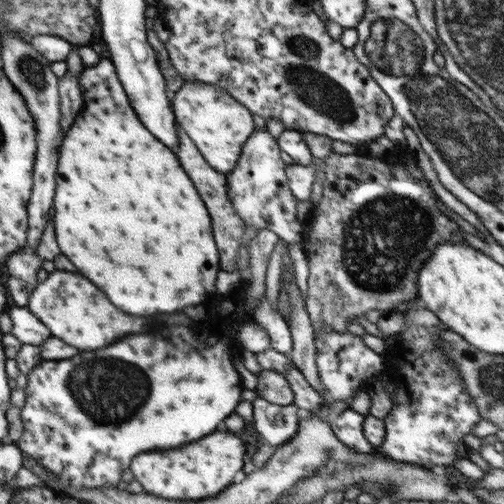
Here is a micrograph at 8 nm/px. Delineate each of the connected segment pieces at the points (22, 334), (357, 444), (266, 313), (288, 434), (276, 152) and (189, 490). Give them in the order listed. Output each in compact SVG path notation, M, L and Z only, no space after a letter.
M11 305L5 312L5 317L13 322L10 334L18 338L22 344L41 346L52 337L50 330L42 324L42 321L27 309Z
M347 408L339 415L328 416L332 430L336 433L338 440L350 449L356 449L361 453L369 453L374 447L366 440L363 433L365 415L358 411Z
M266 296L260 299L252 319L268 332L272 349L285 355L293 349L293 340L288 323L278 311L269 305Z
M258 395L251 403L254 408L253 422L256 430L264 436L268 444L274 447L283 445L297 433L298 407L294 403L280 406L268 402L261 395Z
M267 129L255 130L242 145L238 164L226 175L227 196L236 215L244 221L244 226L268 229L288 245L301 244L305 239L304 224L296 218L296 198L291 194L285 173L287 166L280 157L280 151L277 138L272 137Z
M229 430L214 432L182 448L137 454L131 460L129 469L146 493L172 500L200 500L216 496L220 490L232 484L236 472L244 466L244 452L246 446L238 435Z

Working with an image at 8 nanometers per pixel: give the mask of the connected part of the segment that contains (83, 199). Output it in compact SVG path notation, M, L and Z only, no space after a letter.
M104 53L96 66L83 69L79 76L79 85L82 90L83 107L79 110L70 130L64 134L66 138L60 140L62 146L60 146L58 172L56 172L54 222L56 222L56 240L60 244L62 254L68 256L72 260L72 264L78 268L78 272L84 274L90 282L94 282L110 298L110 302L114 302L114 306L118 306L126 314L144 316L144 314L156 314L156 312L176 312L176 310L182 310L184 306L196 306L196 304L204 302L206 298L208 300L214 298L217 294L216 274L221 272L221 269L218 264L219 250L216 248L214 236L212 236L212 218L210 218L202 198L198 196L192 180L182 170L176 154L170 148L166 148L162 142L158 142L146 130L146 127L142 126L142 121L130 106L129 98L116 74L115 66Z

